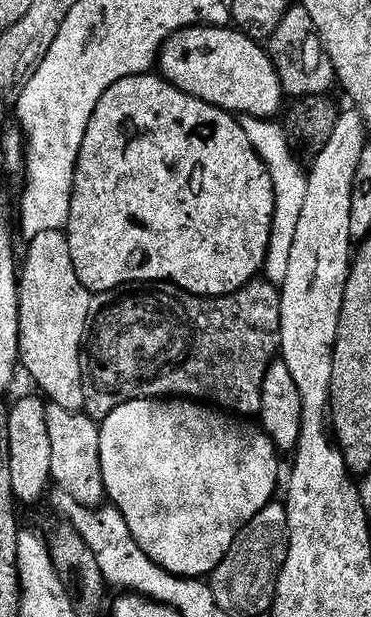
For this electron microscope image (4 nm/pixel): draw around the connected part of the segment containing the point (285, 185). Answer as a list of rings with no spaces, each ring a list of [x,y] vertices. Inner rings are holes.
[[[250,117],[243,122],[243,129],[272,179],[274,191],[273,231],[269,239],[269,249],[266,252],[266,262],[272,265],[278,257],[278,273],[283,278],[288,275],[288,265],[291,263],[291,251],[299,227],[300,212],[304,207],[304,199],[307,198],[307,180],[304,175],[300,176],[300,169],[292,157],[285,133],[274,123],[276,122]]]

